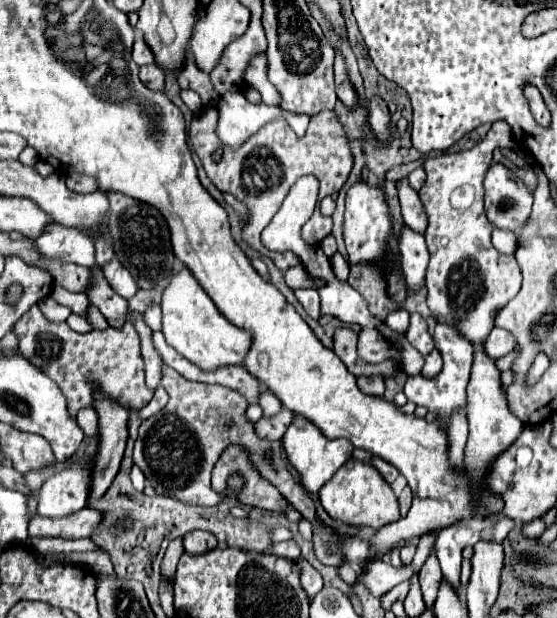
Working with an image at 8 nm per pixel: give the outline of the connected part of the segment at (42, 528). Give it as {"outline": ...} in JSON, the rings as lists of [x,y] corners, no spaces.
{"outline":[[[83,507],[81,511],[61,519],[47,519],[35,515],[29,521],[29,537],[61,537],[61,539],[91,537],[97,533],[101,521],[103,511],[97,511],[93,507]]]}

